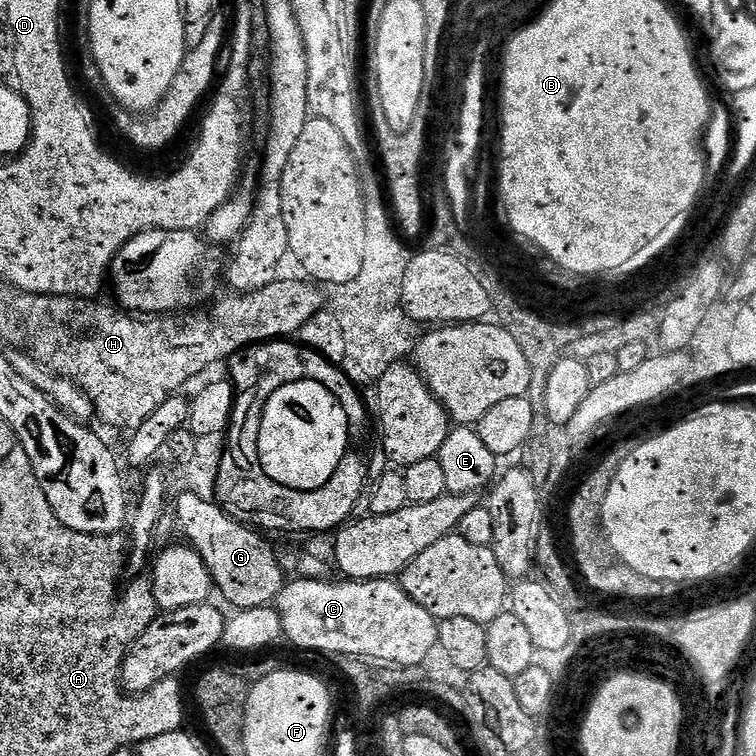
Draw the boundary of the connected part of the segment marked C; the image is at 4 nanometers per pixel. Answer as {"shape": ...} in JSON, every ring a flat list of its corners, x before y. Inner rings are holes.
{"shape":[[292,578,285,583,282,591,277,594,274,601,274,607,278,615,281,616,281,630,283,632,283,639,292,643,296,648,305,648,308,652,336,652,337,657,351,656,367,658,372,662,379,662,384,666,399,666,407,670,412,670,415,664,423,665,430,654,430,650,434,649,438,644,438,621,436,617,429,614,426,610,422,610,422,606,418,606,418,602,414,602,414,598,410,598,404,593,403,588,395,579,385,578,383,580,350,580,347,578,340,578,340,581,335,584,332,578,325,578,322,580,302,580,299,578]]}

